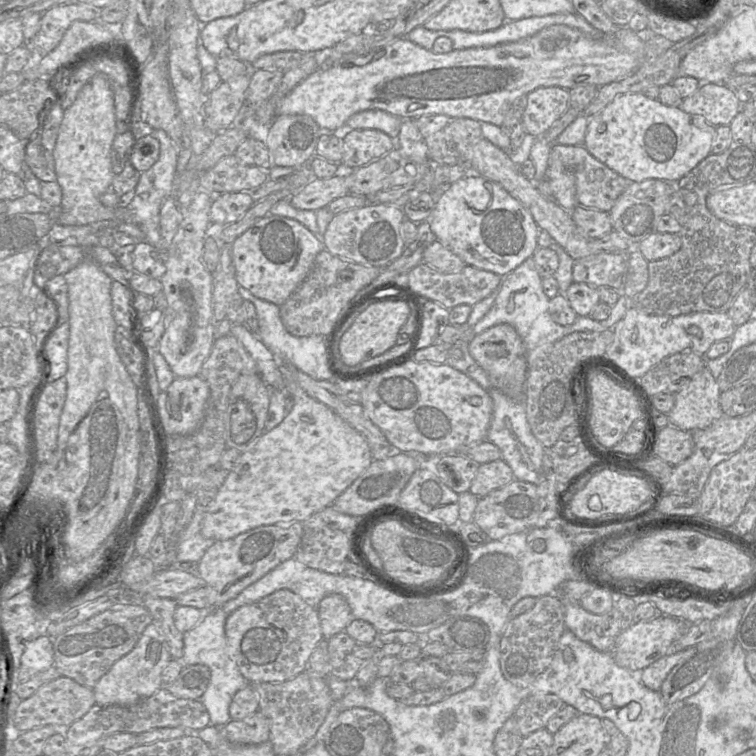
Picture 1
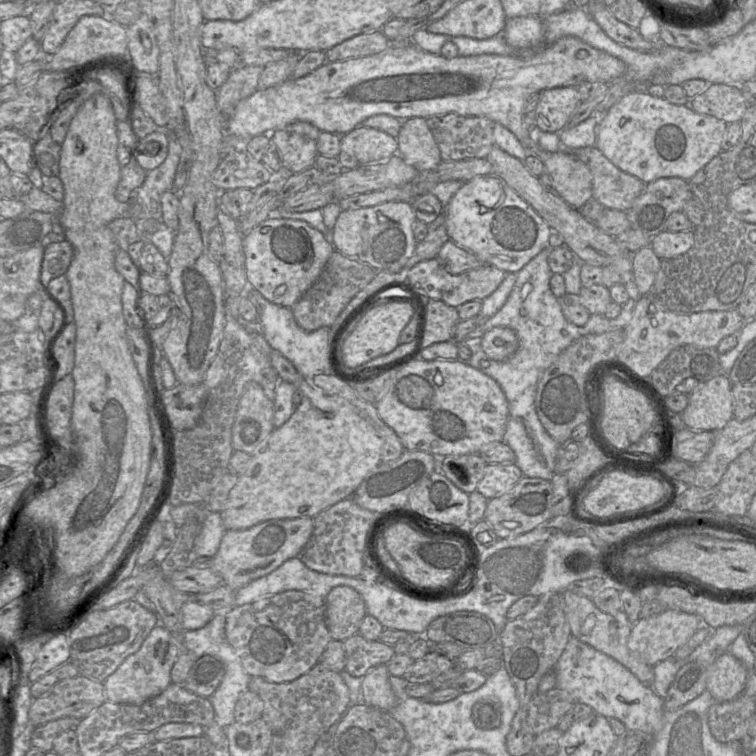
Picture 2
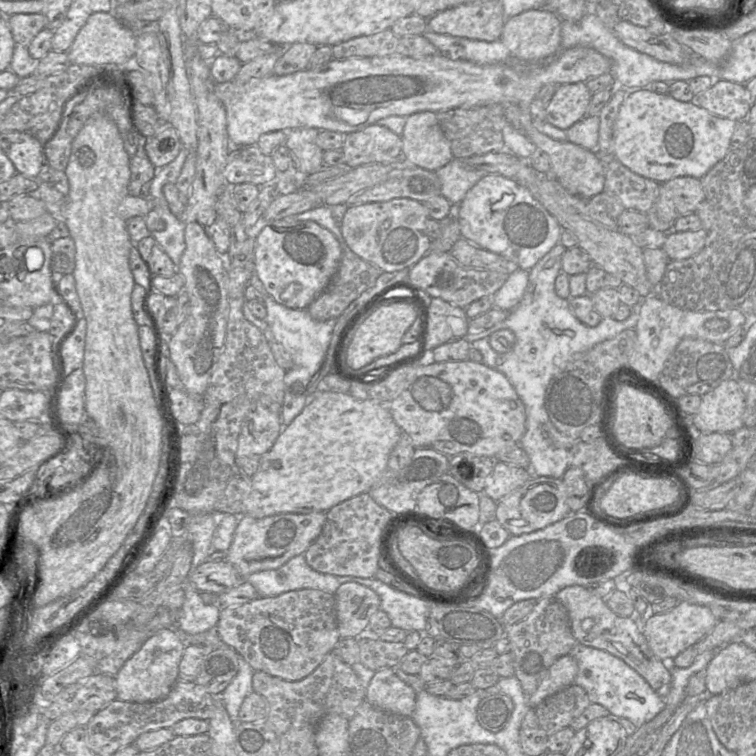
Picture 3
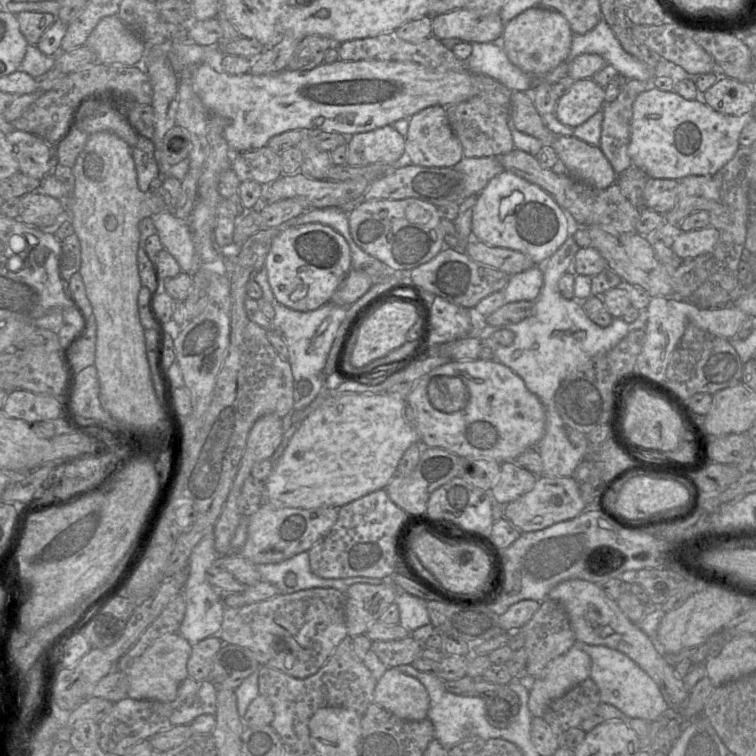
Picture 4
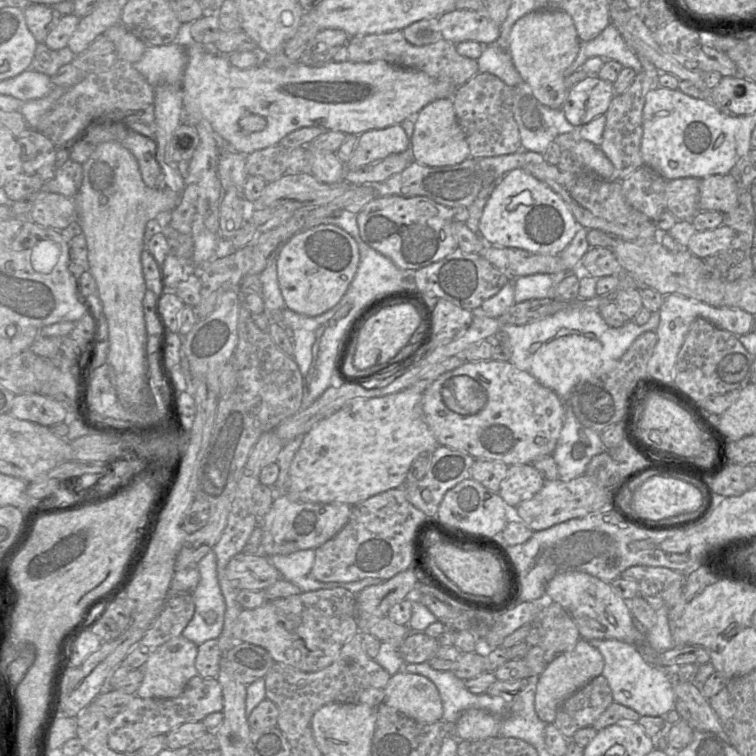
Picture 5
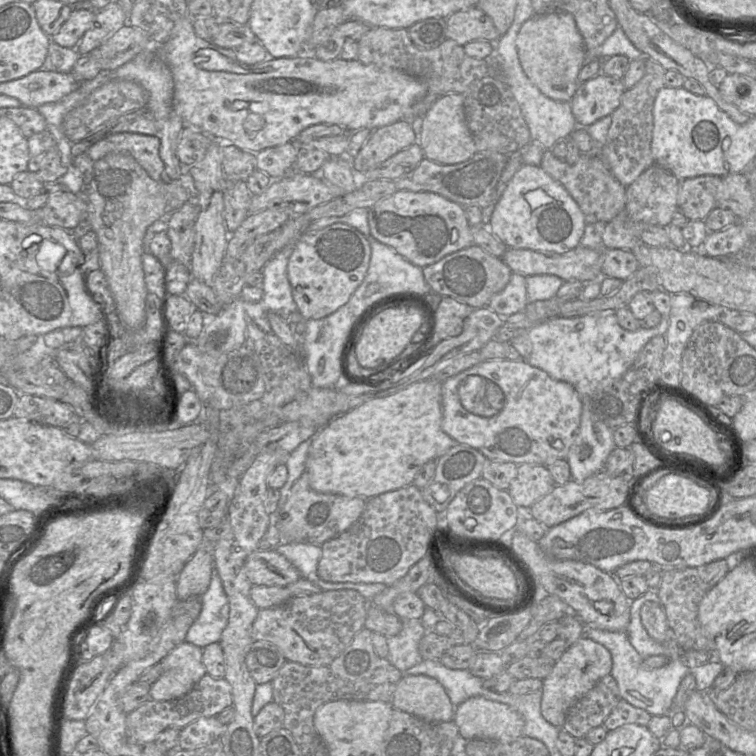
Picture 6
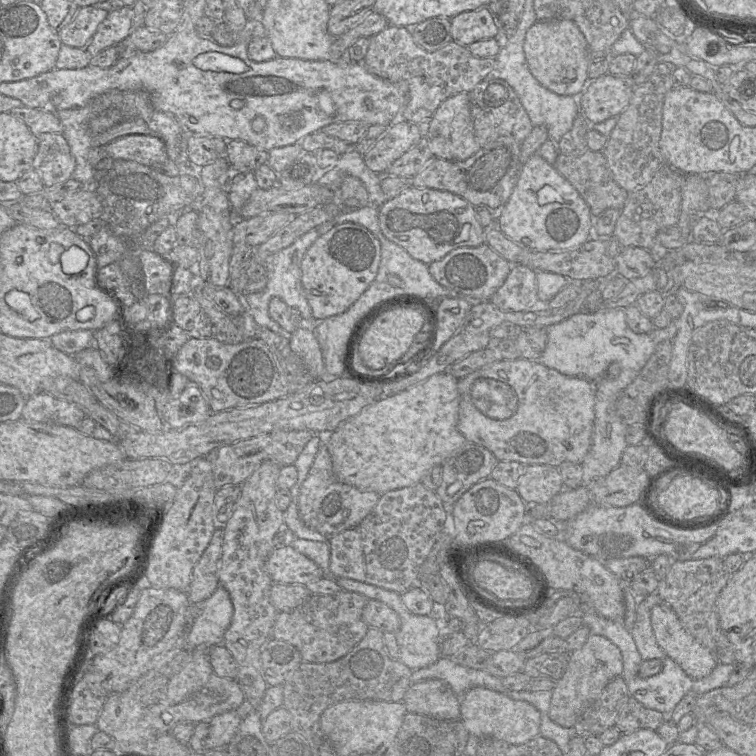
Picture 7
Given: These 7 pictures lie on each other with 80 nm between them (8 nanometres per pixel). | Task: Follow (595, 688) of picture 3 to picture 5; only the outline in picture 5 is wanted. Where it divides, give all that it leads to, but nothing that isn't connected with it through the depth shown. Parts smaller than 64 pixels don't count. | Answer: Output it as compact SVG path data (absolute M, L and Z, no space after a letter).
M595 639L589 641L604 658L604 676L612 691L613 702L636 711L640 716L665 716L674 708L672 670L660 666L650 666L639 649L631 644L615 639Z

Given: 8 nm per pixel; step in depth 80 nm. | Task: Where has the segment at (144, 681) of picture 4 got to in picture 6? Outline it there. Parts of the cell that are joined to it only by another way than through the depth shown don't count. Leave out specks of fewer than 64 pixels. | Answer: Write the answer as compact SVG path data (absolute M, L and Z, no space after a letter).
M186 641L172 649L160 664L163 672L149 692L155 701L173 700L186 695L207 674L202 662L202 648Z

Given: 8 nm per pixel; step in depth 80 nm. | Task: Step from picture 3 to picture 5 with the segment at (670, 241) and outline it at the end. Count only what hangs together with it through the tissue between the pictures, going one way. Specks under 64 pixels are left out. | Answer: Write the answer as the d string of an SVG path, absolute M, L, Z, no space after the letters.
M725 225L704 231L696 231L690 237L686 248L693 255L703 259L726 249L734 236L734 230Z

